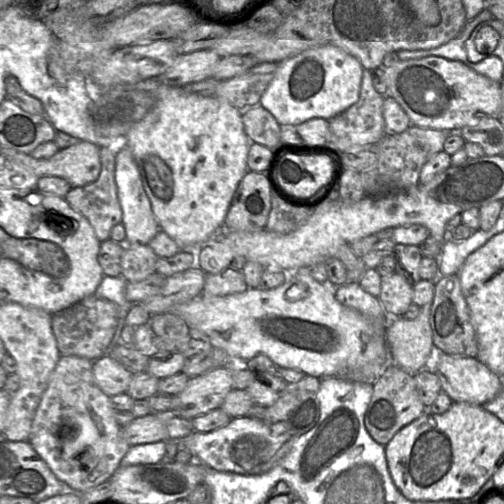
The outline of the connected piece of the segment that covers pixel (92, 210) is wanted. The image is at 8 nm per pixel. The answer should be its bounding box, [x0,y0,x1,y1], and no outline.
[65,146,122,242]

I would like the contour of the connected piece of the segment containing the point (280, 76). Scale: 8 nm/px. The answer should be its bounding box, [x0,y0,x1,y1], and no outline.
[259,45,364,126]

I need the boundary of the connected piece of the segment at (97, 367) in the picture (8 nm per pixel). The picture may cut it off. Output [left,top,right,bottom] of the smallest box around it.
[93,355,132,397]

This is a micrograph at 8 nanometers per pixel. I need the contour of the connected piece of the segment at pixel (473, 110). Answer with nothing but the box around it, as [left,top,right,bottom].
[384,56,501,132]

